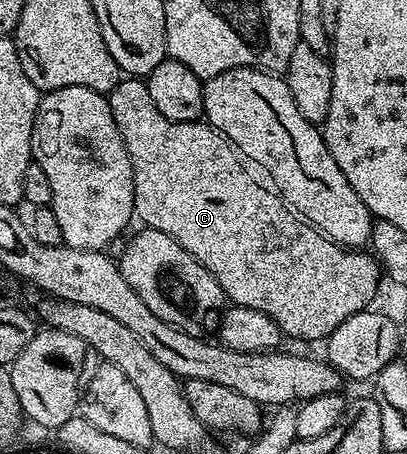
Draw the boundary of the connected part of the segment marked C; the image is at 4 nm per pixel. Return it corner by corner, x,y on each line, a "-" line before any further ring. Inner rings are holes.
132,75
121,80
107,96
111,115
119,127
119,135
123,139
123,143
127,147
127,155
131,159
131,171
135,183
133,211
136,220
138,222
141,220
142,226
158,229
167,235
171,235
171,239
175,239
175,243
179,243
179,247
183,247
200,265
207,267
207,271
211,271
211,275
219,283
219,287
223,287
226,298
232,304
251,307
255,311
263,311
263,315
275,319
275,323
281,328
282,334
286,338
294,337
297,341
321,342
324,342
333,334
335,327
339,327
339,323
343,323
351,315
366,312
372,306
369,304
372,303
373,296
377,293
377,284
380,283
381,279
383,281
383,270
377,257
369,251
354,251
352,248
337,244
337,242
325,236
320,229
298,216
294,210
286,205
281,194
267,184
265,169
259,167
259,163
255,163
255,159
247,159
247,155
243,155
243,151
234,147
219,130
213,128
204,120
172,121
163,115
159,115
157,108
149,101
148,84

